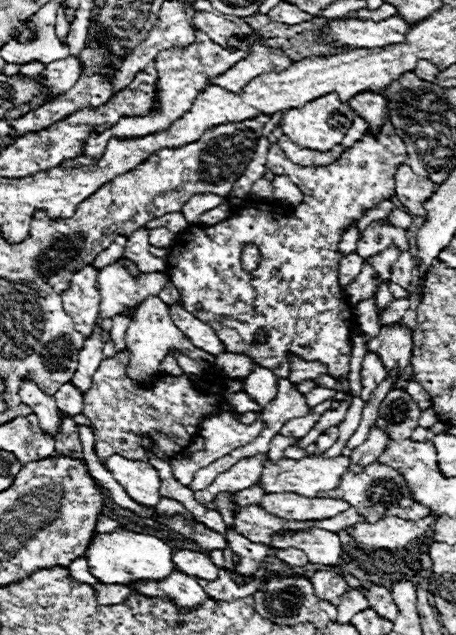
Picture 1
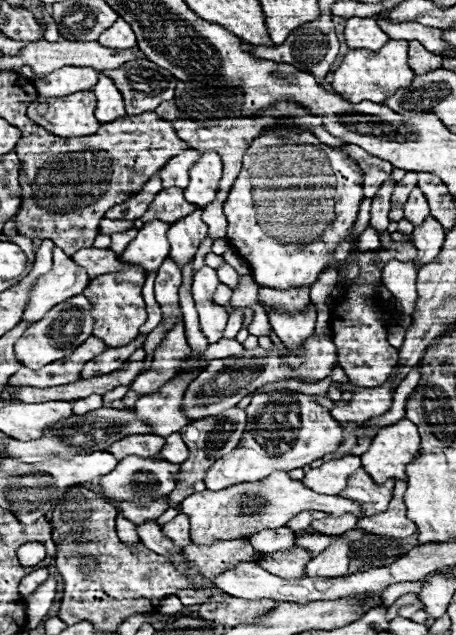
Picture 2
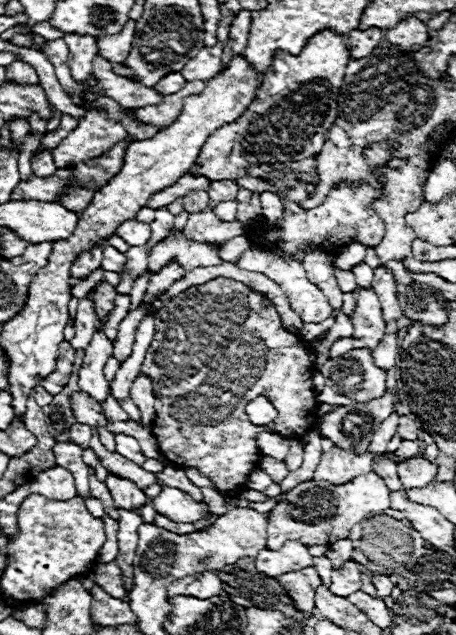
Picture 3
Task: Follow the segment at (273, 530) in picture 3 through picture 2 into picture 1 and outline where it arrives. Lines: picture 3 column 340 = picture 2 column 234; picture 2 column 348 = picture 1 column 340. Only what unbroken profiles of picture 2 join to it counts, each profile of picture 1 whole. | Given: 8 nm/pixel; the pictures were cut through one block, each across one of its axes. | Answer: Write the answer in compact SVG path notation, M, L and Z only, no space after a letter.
M284 492L284 494L266 494L260 502L260 508L284 520L306 522L306 520L332 518L344 512L348 504L344 500L334 498L304 498L292 492Z

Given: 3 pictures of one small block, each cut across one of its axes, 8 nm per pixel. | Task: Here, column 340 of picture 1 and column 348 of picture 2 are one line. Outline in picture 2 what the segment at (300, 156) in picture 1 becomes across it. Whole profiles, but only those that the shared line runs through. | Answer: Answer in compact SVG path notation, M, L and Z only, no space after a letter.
M354 144L342 146L342 148L364 170L364 196L366 198L376 196L380 184L384 184L384 180L390 178L392 164L388 164L386 160L376 160L376 156L368 156L368 152L360 152L360 148L356 148Z

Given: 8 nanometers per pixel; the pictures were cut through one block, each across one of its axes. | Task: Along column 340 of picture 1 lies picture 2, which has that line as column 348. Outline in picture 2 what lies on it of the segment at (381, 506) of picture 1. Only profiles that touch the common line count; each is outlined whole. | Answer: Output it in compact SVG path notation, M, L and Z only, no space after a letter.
M360 468L360 472L354 472L348 478L348 488L344 488L344 492L340 492L340 496L358 502L364 516L374 516L374 514L388 510L392 492L394 492L394 480L388 480L386 484L378 486Z

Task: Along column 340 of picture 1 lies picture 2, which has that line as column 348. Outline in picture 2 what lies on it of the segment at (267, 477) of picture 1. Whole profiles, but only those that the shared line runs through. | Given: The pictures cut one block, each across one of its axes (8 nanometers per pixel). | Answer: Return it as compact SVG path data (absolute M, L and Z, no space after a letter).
M344 456L338 460L324 462L320 468L312 468L302 478L302 484L318 494L336 496L344 490L348 476L360 468L358 456Z

